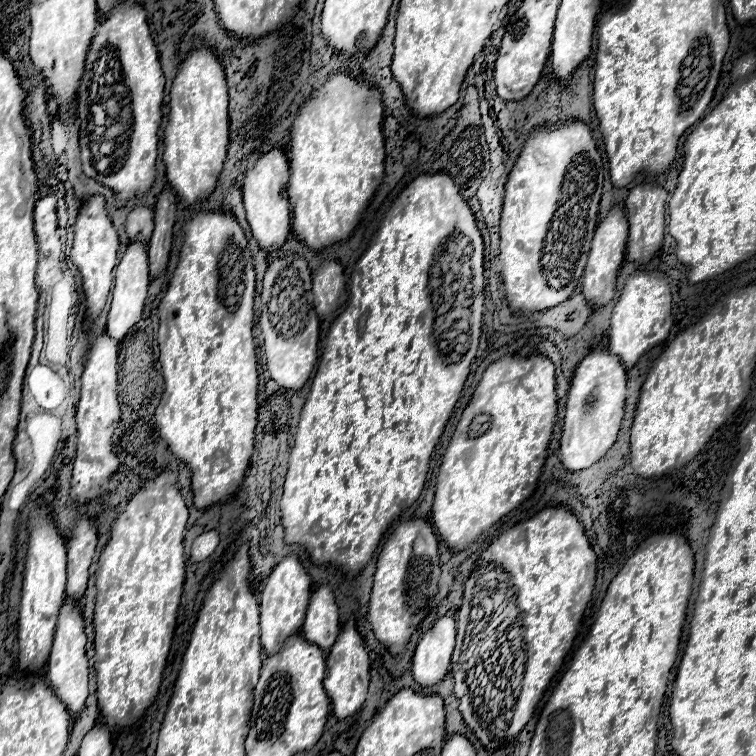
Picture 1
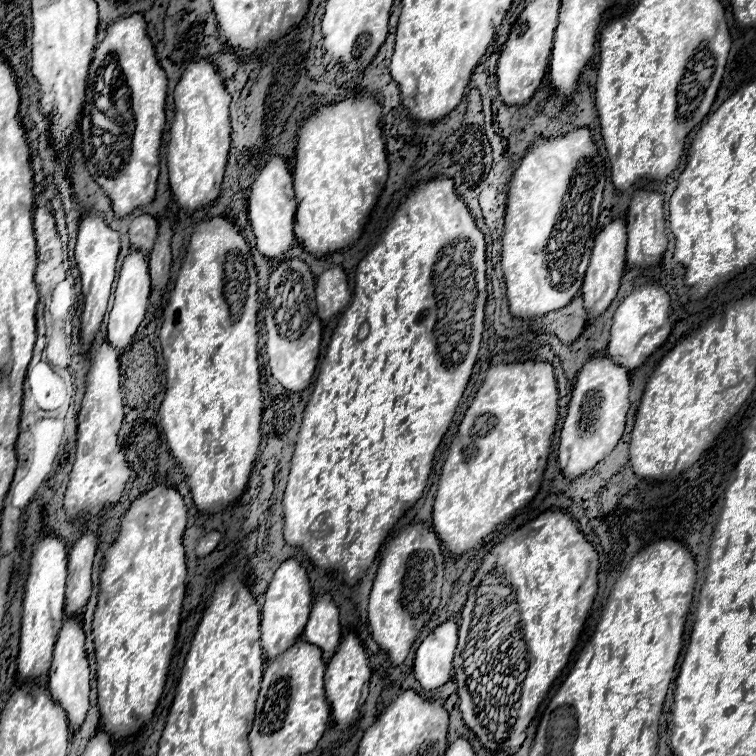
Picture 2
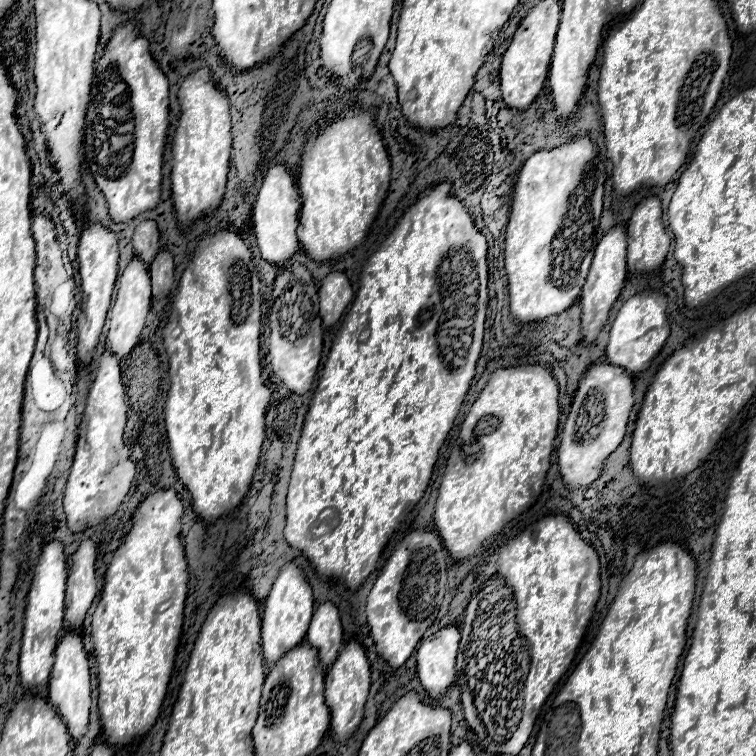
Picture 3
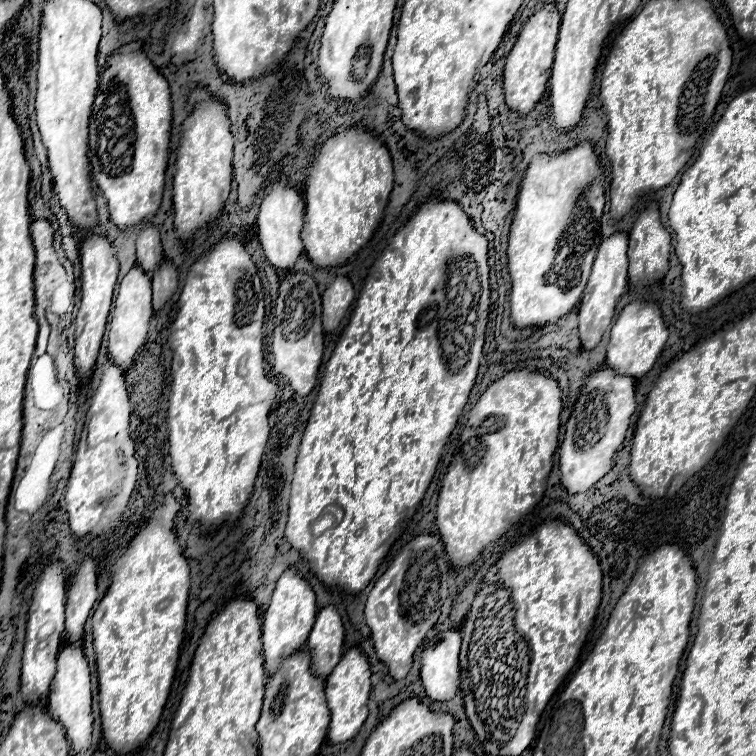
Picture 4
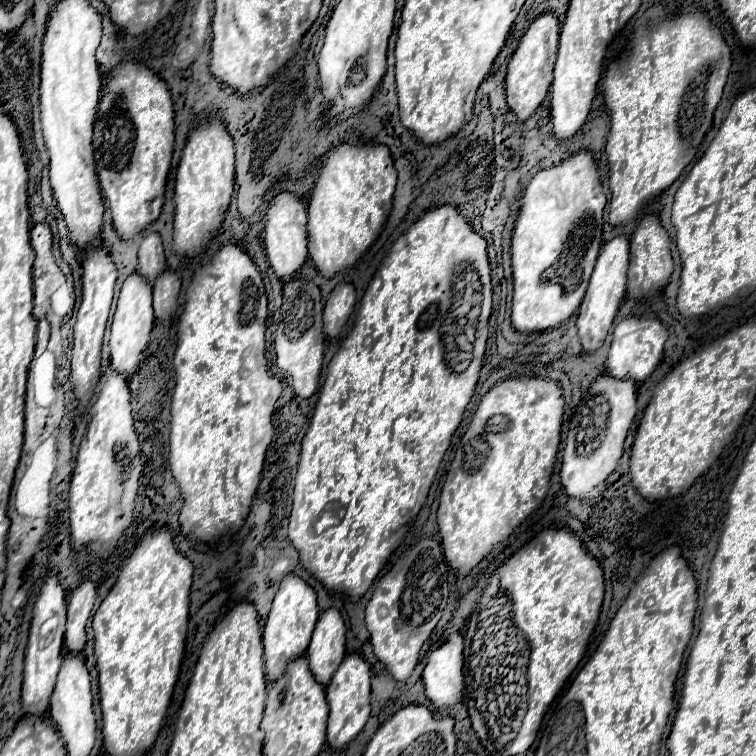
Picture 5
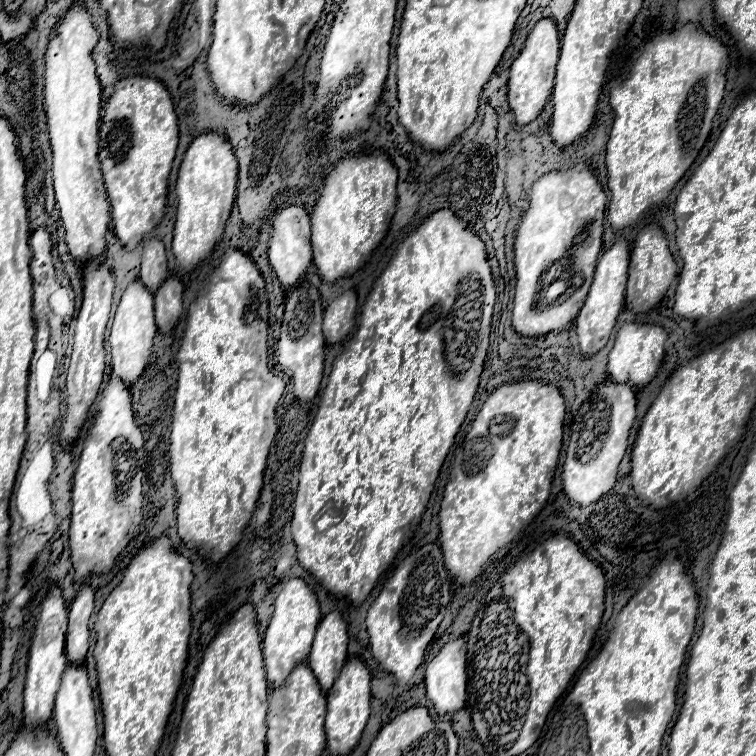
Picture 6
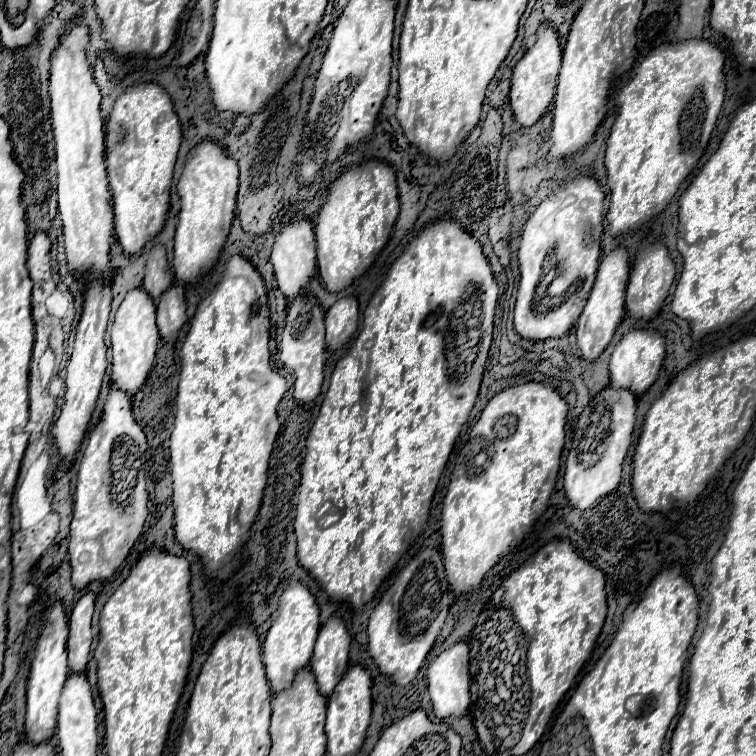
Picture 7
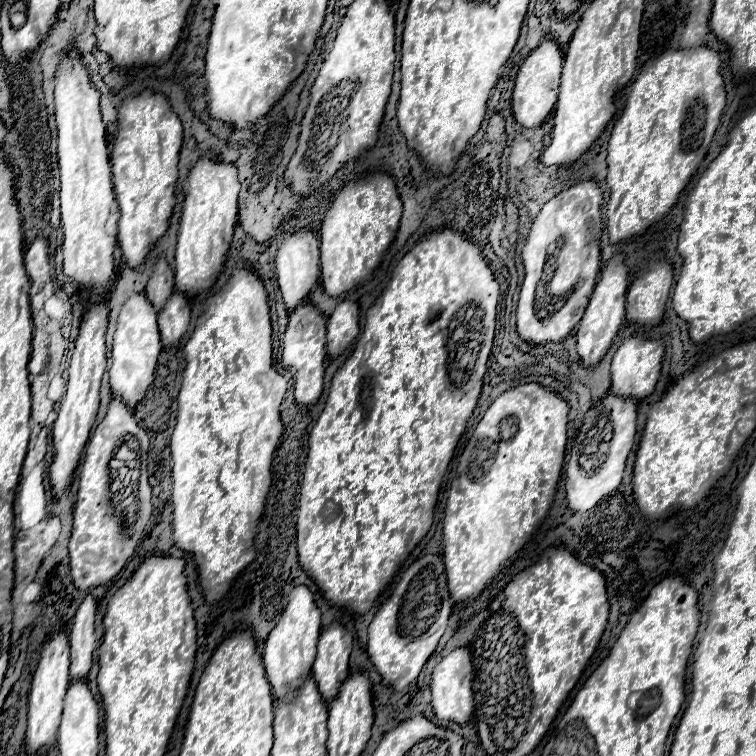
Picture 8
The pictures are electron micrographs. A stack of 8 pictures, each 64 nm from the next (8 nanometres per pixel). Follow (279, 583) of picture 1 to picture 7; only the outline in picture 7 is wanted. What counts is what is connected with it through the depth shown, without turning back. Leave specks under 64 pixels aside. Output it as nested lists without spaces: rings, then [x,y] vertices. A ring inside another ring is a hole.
[[[292,582],[278,600],[278,618],[270,626],[266,640],[264,640],[264,664],[266,664],[266,678],[274,692],[286,690],[294,680],[294,674],[308,666],[310,654],[314,650],[314,642],[320,630],[320,610],[316,598],[302,582]]]

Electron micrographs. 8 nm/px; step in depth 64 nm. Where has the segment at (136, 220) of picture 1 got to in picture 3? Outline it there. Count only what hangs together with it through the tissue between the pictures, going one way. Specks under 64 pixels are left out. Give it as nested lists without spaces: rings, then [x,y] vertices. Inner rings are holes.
[[[142,220],[134,228],[132,244],[134,244],[136,256],[142,258],[146,262],[146,266],[150,266],[150,262],[154,260],[154,254],[160,248],[160,232],[158,232],[156,222],[154,220]]]

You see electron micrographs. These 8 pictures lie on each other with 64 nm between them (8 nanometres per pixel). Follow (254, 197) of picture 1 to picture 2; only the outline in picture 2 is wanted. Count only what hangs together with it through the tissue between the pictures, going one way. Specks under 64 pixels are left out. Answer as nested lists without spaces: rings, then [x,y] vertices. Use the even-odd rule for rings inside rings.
[[[270,156],[270,160],[252,174],[252,186],[248,194],[248,220],[256,236],[256,248],[266,258],[280,258],[294,244],[294,214],[296,200],[292,192],[292,174],[288,162],[282,156]]]

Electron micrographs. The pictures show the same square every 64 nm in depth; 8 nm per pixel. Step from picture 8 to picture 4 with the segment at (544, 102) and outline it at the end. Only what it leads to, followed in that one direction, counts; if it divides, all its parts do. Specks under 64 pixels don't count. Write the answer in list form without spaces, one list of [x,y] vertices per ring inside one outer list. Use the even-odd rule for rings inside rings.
[[[546,4],[538,12],[534,12],[522,26],[516,44],[512,46],[510,54],[506,56],[504,66],[504,94],[506,104],[516,110],[520,116],[526,116],[542,98],[548,78],[550,78],[550,66],[554,62],[554,46],[560,26],[560,12],[556,4]]]

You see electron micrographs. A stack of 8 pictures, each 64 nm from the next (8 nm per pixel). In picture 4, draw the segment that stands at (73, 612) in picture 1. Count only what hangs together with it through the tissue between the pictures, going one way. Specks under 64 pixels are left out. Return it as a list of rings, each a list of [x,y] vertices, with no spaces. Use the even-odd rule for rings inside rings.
[[[64,642],[64,646],[58,652],[58,666],[56,666],[56,676],[52,680],[48,694],[48,712],[52,714],[54,720],[62,722],[66,730],[66,738],[70,742],[72,754],[84,752],[90,746],[90,732],[92,732],[92,692],[90,692],[90,670],[88,662],[84,656],[84,650],[80,644],[74,642]]]

